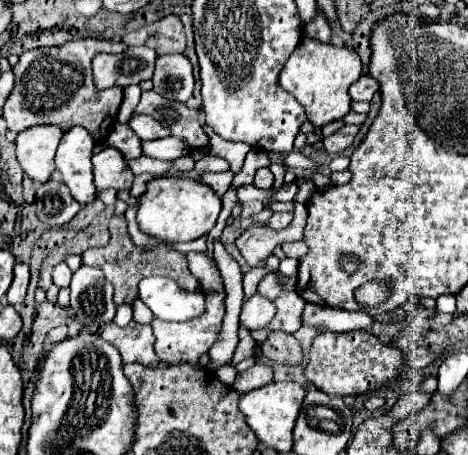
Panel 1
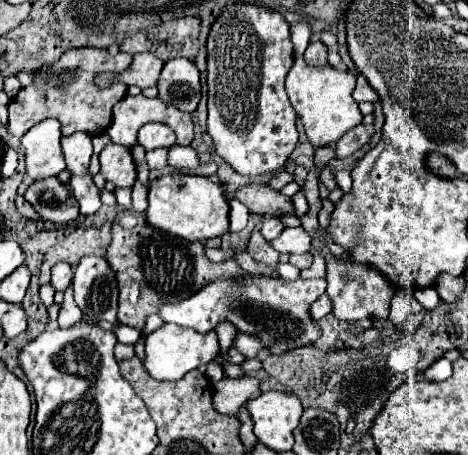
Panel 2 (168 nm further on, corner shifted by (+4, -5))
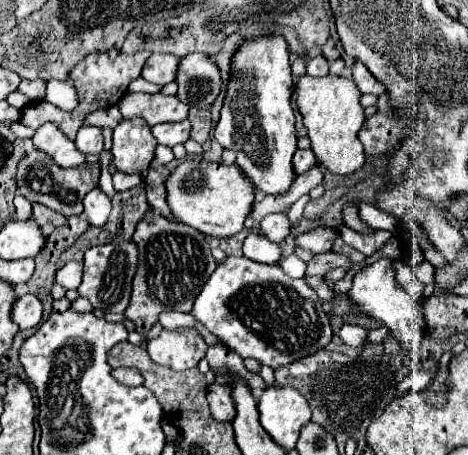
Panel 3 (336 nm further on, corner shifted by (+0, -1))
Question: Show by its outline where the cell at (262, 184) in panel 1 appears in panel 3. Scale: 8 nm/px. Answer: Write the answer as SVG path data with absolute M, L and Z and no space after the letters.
M307 148L307 150L297 150L295 156L293 156L293 166L295 166L295 172L297 172L297 174L307 172L307 168L311 168L311 166L315 166L315 164L317 164L317 160L315 160L315 154L311 152L311 148Z

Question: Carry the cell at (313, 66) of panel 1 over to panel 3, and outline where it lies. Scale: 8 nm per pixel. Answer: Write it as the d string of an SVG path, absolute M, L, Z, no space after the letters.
M307 74L299 80L297 92L295 92L299 112L307 128L307 136L311 140L311 148L319 164L323 164L329 172L339 176L349 176L359 168L363 168L365 164L363 144L357 138L357 132L365 122L359 96L361 92L357 90L355 82L349 78L335 78L335 76L311 78Z

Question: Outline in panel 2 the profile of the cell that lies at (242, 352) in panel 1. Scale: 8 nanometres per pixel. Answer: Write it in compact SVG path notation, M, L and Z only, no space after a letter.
M253 232L253 234L251 234L251 240L249 240L249 244L247 244L247 250L251 250L253 260L257 260L259 264L277 266L279 254L267 244L267 240L265 240L259 232Z

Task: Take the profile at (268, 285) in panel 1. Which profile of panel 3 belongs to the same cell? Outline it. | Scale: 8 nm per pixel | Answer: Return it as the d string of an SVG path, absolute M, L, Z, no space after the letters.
M149 212L137 226L133 242L139 246L139 268L133 278L133 294L125 316L137 324L137 332L147 334L161 312L191 312L195 296L217 266L205 236L185 224L169 222L165 216Z

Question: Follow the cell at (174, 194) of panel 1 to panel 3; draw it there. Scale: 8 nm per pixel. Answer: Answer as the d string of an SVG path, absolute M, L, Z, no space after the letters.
M187 160L181 162L167 178L167 204L177 222L215 238L239 234L245 218L253 210L253 200L255 188L237 164Z

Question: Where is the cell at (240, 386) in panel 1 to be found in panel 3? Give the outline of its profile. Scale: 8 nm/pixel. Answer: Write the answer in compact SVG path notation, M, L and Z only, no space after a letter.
M211 384L207 388L207 402L211 416L217 422L231 422L235 418L235 402L231 398L231 388L221 384Z

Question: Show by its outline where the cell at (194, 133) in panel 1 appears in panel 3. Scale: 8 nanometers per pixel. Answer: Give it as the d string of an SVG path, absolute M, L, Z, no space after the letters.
M127 94L119 102L123 118L143 118L149 126L159 122L181 122L187 118L187 104L179 102L177 96L157 94Z

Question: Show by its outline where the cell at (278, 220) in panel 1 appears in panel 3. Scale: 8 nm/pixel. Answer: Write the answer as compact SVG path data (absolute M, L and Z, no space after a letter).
M281 212L281 214L267 214L267 216L261 220L259 230L261 230L261 234L263 234L265 238L269 238L269 240L275 242L275 244L279 244L279 242L283 242L283 240L289 236L291 226L289 226L287 216Z

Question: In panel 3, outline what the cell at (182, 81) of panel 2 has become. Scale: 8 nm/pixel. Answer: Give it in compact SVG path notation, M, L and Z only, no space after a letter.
M201 52L181 58L177 70L177 98L191 108L209 108L221 92L221 74L217 64Z

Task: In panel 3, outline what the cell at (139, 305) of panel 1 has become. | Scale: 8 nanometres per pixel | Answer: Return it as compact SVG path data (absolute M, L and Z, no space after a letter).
M163 312L161 316L159 316L159 322L163 324L163 328L167 328L167 330L181 330L181 328L195 328L201 336L203 336L203 340L207 342L207 344L217 344L219 342L218 338L215 336L211 336L211 332L207 332L207 328L203 328L201 324L199 324L199 320L195 320L191 314L177 314L177 312Z

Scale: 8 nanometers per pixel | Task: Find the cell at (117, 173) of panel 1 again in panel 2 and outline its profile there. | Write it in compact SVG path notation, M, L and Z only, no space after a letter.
M109 142L99 154L101 174L107 182L113 182L117 188L131 188L135 182L135 164L127 146Z

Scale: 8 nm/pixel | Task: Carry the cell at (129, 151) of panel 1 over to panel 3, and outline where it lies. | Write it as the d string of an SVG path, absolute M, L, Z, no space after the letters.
M149 170L147 176L145 176L145 182L147 182L147 202L157 208L163 216L167 216L169 220L175 220L171 216L171 210L165 202L165 196L167 196L167 190L165 190L165 178L157 172L157 170Z

